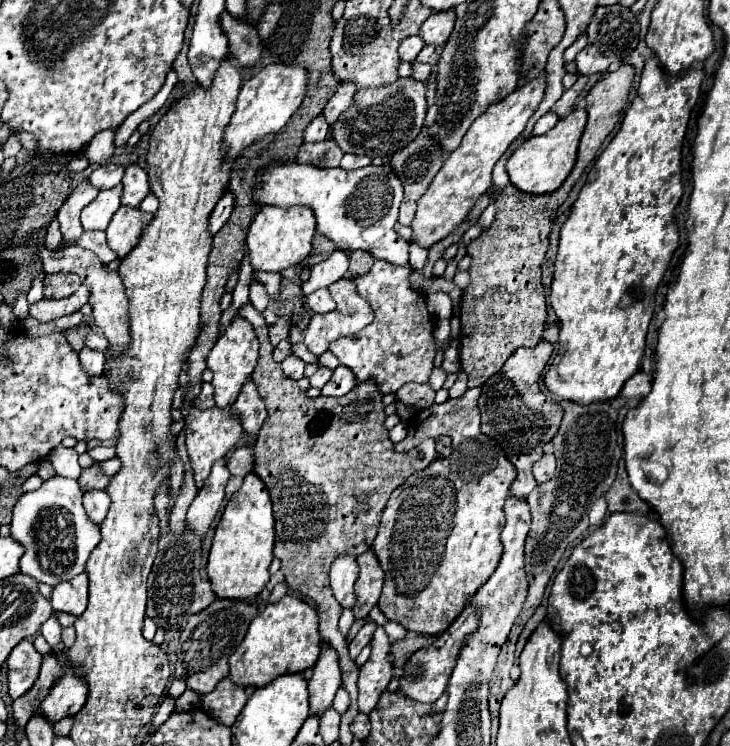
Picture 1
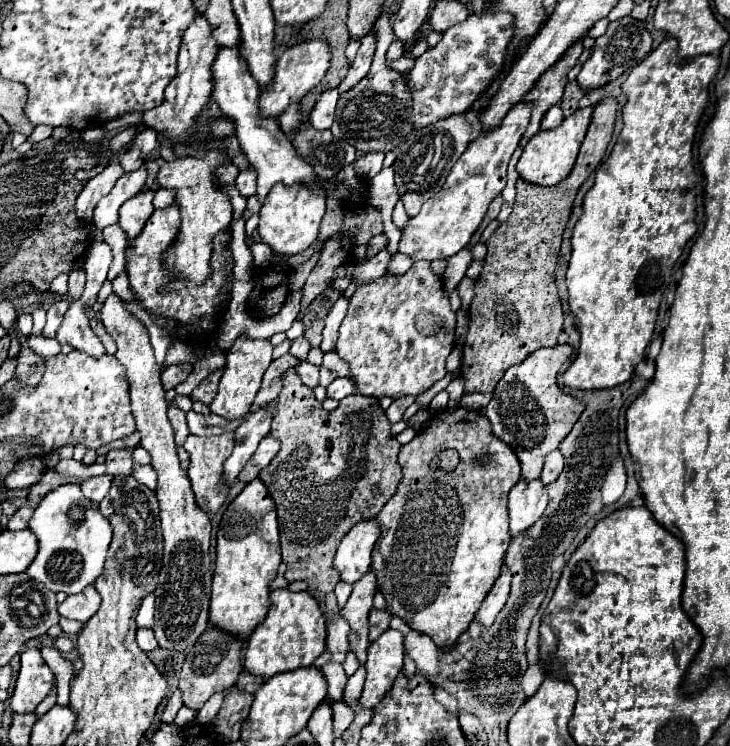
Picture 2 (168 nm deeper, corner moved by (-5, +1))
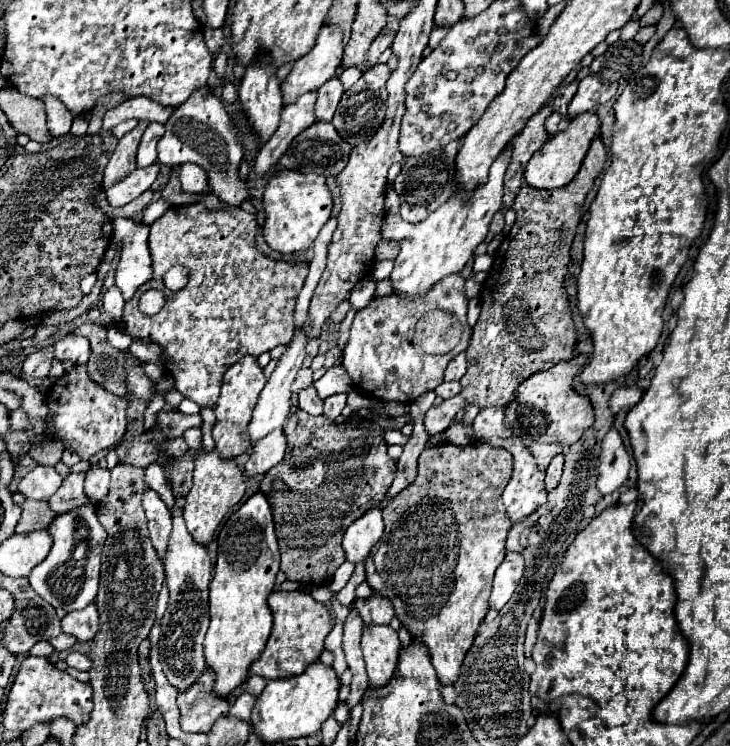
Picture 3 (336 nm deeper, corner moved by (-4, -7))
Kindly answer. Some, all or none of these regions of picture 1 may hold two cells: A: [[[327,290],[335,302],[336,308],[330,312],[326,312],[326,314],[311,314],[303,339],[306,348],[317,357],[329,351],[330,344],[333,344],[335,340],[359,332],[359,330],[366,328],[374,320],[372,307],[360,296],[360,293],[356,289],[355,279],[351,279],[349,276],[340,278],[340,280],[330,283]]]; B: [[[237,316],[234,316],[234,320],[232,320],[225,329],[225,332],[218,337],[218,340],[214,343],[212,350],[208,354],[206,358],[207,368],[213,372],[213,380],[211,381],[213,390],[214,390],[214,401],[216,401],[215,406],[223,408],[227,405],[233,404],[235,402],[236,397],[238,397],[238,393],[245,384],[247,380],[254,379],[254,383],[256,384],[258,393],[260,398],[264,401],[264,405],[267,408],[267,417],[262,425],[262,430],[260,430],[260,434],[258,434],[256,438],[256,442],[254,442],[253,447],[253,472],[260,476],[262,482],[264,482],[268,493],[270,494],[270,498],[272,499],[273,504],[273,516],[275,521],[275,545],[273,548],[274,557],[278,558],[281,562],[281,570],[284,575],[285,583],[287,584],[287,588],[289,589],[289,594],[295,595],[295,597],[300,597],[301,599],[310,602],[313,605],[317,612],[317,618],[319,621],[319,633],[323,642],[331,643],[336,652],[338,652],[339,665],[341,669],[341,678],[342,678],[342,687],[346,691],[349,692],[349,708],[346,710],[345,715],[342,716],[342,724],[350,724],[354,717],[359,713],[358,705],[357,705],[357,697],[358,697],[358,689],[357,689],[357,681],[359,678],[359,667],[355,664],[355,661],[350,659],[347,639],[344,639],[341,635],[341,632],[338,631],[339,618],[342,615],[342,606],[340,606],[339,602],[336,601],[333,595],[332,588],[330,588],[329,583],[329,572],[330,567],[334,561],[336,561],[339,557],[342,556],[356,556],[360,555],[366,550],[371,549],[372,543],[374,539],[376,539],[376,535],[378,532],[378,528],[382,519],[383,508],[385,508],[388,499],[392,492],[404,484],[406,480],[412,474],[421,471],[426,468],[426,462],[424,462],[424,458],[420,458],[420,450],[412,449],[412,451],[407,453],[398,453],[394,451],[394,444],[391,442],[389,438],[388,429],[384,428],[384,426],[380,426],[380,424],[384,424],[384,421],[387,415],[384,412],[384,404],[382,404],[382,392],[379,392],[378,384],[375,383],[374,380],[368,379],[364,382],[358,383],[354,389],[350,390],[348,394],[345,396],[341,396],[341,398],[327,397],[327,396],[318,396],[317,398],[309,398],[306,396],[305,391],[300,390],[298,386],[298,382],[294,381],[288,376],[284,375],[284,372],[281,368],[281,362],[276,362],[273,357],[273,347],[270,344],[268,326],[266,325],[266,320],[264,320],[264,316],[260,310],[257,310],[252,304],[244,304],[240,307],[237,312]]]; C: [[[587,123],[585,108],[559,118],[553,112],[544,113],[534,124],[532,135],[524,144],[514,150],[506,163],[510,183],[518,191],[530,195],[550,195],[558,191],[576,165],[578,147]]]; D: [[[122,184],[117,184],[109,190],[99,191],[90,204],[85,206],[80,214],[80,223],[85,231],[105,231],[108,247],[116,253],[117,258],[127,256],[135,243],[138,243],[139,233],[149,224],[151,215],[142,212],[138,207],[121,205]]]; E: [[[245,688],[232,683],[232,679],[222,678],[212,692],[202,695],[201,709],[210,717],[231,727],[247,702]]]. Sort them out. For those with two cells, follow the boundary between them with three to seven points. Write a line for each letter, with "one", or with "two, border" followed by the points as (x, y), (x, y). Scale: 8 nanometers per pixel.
A: one
B: two, border (237, 316), (241, 315), (249, 321), (258, 340), (257, 359), (250, 377)
C: two, border (559, 118), (545, 132), (540, 135), (532, 135)
D: two, border (121, 205), (113, 213), (105, 231)
E: one

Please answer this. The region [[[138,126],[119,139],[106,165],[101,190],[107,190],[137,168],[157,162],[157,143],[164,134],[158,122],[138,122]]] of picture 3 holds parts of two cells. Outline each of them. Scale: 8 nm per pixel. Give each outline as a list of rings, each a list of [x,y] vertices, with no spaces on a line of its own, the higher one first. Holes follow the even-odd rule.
[[[138,122],[138,126],[126,133],[119,139],[116,149],[106,165],[101,190],[107,190],[119,181],[123,181],[127,175],[137,169],[136,154],[141,141],[141,137],[148,128],[148,122]]]
[[[158,122],[149,123],[139,143],[136,154],[137,168],[144,168],[157,162],[157,143],[164,134],[164,126]]]

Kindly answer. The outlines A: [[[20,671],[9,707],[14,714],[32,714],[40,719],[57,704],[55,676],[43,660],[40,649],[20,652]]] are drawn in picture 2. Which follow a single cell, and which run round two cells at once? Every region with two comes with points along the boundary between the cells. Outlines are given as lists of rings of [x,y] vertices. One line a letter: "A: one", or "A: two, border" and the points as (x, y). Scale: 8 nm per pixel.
A: two, border (55, 680), (53, 686), (36, 706), (34, 712)

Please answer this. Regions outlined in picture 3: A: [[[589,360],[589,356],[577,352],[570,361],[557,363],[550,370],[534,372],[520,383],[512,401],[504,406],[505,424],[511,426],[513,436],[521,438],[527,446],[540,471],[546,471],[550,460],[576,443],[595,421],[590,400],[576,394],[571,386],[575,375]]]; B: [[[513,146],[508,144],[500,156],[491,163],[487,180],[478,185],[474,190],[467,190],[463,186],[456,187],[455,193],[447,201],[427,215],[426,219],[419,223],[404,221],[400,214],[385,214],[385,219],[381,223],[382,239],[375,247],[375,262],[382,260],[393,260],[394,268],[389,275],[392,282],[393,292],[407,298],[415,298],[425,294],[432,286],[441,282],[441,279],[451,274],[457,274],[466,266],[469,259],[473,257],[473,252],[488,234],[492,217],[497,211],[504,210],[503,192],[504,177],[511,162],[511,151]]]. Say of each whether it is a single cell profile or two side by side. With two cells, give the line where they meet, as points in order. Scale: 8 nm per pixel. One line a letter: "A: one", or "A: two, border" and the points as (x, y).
A: one
B: two, border (382, 238), (395, 240), (399, 245), (399, 250), (393, 260)

